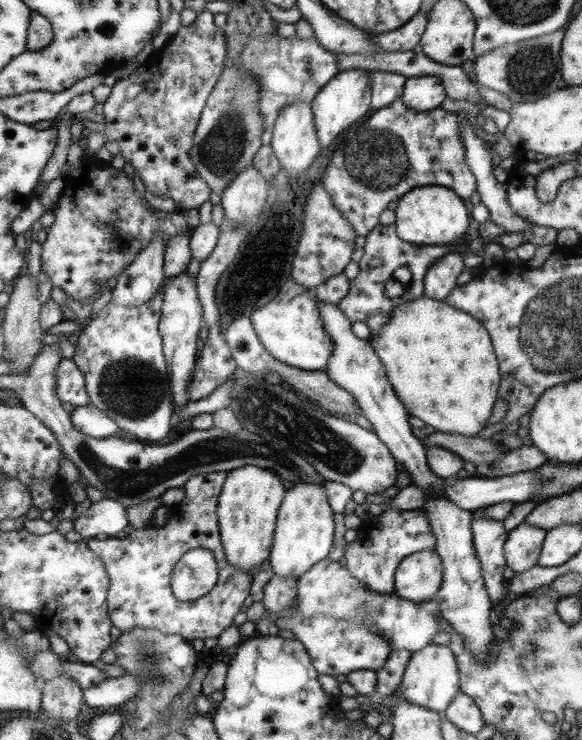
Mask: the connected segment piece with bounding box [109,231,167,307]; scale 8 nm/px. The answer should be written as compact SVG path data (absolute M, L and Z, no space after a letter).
M158 231L154 241L142 253L136 254L134 263L118 277L110 305L134 307L153 300L165 282L166 247L164 233Z

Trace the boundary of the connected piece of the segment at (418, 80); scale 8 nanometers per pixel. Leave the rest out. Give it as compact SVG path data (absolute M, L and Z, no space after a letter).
M417 76L407 78L403 94L400 96L407 107L417 112L431 111L441 106L448 92L439 76Z

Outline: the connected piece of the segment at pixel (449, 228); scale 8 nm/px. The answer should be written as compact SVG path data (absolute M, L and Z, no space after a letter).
M438 185L414 188L400 198L395 213L397 236L409 244L454 246L454 242L462 240L470 226L470 214L461 197L453 189Z

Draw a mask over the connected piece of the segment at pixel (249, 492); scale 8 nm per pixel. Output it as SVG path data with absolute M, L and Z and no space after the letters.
M246 465L229 471L225 488L221 492L217 504L217 516L220 522L221 543L224 544L225 557L230 564L242 572L250 573L253 568L260 567L272 553L273 536L276 534L278 512L284 503L286 488L277 473L269 469L262 470L258 465Z

